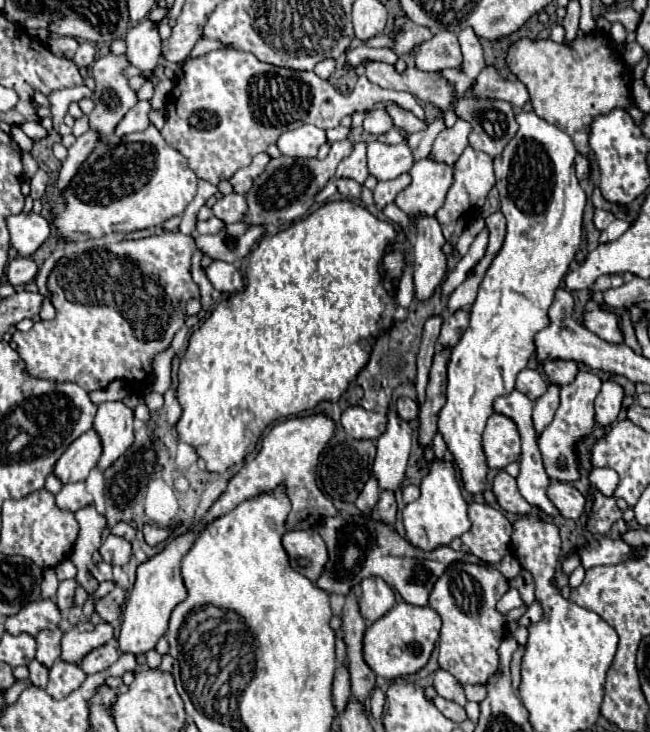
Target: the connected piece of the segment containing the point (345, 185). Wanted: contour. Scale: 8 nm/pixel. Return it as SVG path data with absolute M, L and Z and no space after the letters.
M338 178L338 180L334 180L334 184L338 186L338 192L344 198L352 198L352 200L360 198L360 184L354 182L352 178Z

